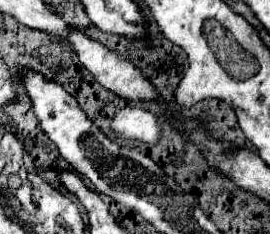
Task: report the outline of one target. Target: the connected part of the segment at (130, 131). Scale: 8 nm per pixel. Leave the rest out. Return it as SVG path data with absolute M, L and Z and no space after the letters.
M124 107L116 113L112 129L124 139L138 139L144 143L156 143L160 137L160 123L150 111L138 107Z

